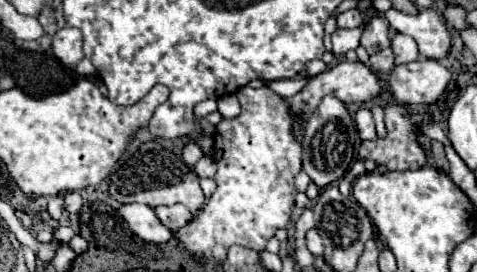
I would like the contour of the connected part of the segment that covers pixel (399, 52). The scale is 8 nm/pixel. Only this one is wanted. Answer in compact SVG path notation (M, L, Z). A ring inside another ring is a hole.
M394 33L394 37L392 37L392 51L394 51L394 57L396 57L396 63L394 63L396 67L420 59L416 41L412 37L408 37L408 35L402 35L402 33Z

